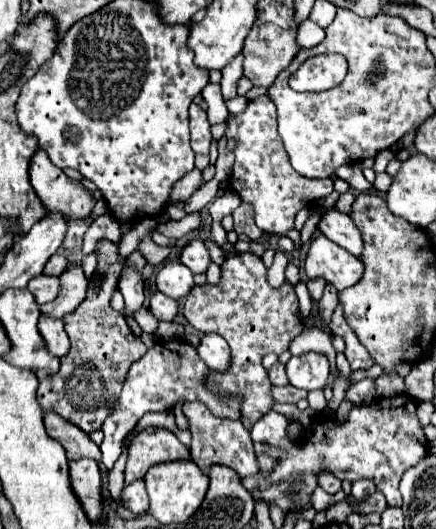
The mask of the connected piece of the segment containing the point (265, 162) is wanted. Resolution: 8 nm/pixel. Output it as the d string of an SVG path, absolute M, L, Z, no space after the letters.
M268 96L250 100L248 108L242 114L228 116L226 122L226 138L236 140L236 162L230 174L230 186L240 194L244 202L254 204L254 220L262 232L286 234L294 228L294 216L302 206L326 198L334 190L334 182L330 178L314 180L294 172L282 138L276 134L276 108Z

